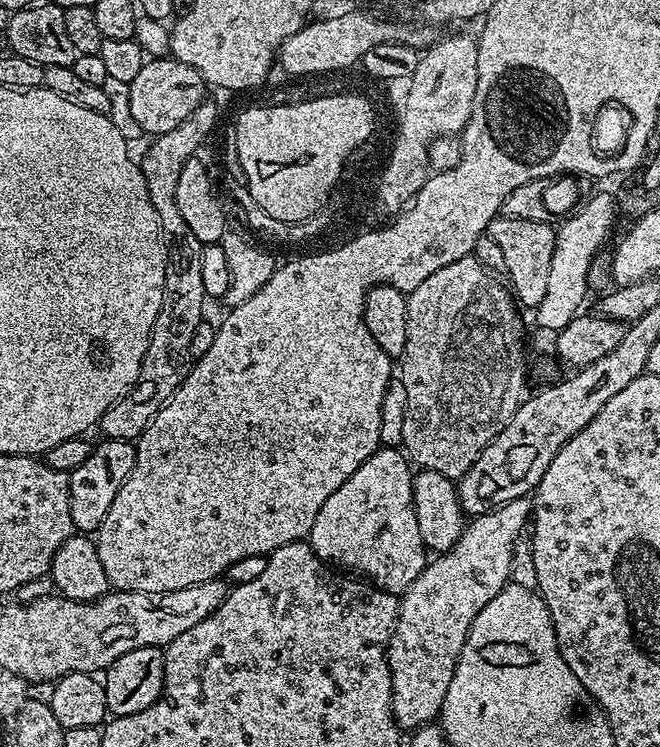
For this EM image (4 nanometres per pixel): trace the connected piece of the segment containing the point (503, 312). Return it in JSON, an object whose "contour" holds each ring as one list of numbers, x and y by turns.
{"contour":[[473,255,458,258,458,262,450,262,450,266,442,266,442,270,434,270,434,274,430,274,430,278,426,278,426,282,422,282,422,286,407,293,407,298,406,346,403,356,398,360,398,378,402,382,402,386,406,386,406,414,402,418,402,438,404,439,402,448,413,465,420,464,416,466,423,470,438,470,438,474,456,482,466,470,470,470,470,466,476,461,478,454,482,454,482,450,486,450,489,442,504,429,506,422,510,422,510,418,518,411,525,399,524,344,520,341,524,336,524,328,520,325,521,309,511,291,506,287,505,281,493,275]]}

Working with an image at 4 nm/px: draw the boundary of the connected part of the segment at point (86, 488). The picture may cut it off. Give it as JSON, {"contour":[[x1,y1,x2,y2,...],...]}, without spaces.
{"contour":[[101,439,93,447,90,458,75,468,68,477,70,486,70,518,72,527,80,534,94,534,98,526,102,526,102,518,106,518,106,510,114,502,118,490,122,490,122,482,130,478,130,470,134,470,136,445,131,440]]}

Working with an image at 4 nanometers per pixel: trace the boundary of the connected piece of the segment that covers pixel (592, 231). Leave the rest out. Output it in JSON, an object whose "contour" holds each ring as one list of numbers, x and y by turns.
{"contour":[[600,192,585,199,565,219,564,225,556,228,556,245,554,246,554,258,550,262,550,278,546,282,546,295,542,302,534,310,536,320,549,334,561,332,573,318,581,315,584,299,590,296,587,286,587,275,590,262,605,251,604,243,612,236,612,227,618,217,617,201,613,193]]}

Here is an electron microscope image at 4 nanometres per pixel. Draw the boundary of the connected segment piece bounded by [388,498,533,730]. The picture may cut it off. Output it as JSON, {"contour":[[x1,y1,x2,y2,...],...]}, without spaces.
{"contour":[[525,498,522,500,511,500,500,505,499,508,490,510,481,516,473,516,464,525,464,533,458,538,458,542,449,552,437,555,435,558,429,559,426,567,422,570,422,574,418,574,418,578,414,578,414,582,399,597,400,609,398,610,398,618,396,625,392,631,392,637,388,643,388,665,390,666,390,674,392,675,392,716,397,724,404,730,415,730,422,728,426,724,433,723,439,717,442,710,442,702,446,702,446,690,450,690,450,678,454,678,454,670,458,666,458,658,462,654,462,650,466,646,466,638,470,634,470,626,474,622,474,618,478,618,478,614,482,610,482,606,486,606,486,602,490,602,498,595,507,584,512,575,512,555,516,552,516,539,520,536,520,531,525,531,526,525,529,523,532,514,533,501]]}

